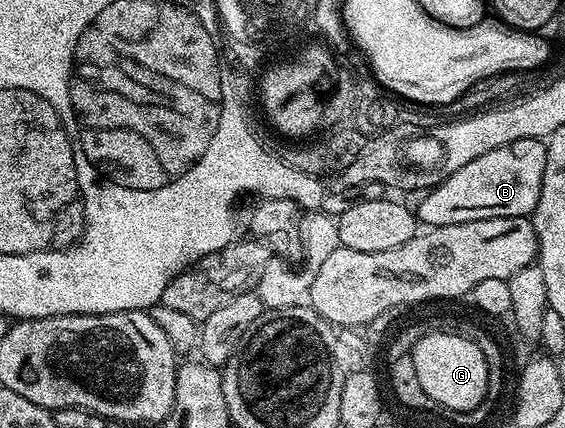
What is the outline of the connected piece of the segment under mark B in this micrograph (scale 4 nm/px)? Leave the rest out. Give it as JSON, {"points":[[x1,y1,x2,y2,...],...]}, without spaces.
{"points":[[521,139,512,145,497,147,473,163,465,163,461,171,453,171,449,179,426,190,419,201,417,217,424,226,469,223,494,217,525,217,535,212,545,175,546,144,540,139]]}

